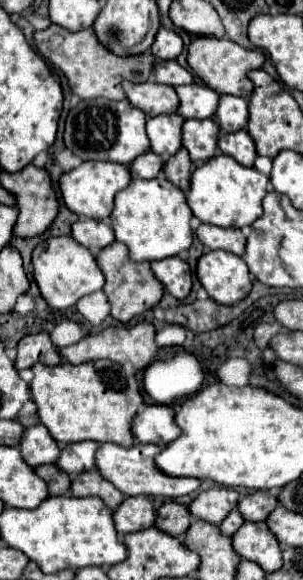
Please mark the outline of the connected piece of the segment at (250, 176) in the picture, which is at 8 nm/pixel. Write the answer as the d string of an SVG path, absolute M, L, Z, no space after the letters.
M219 154L195 168L191 176L191 188L187 194L187 204L193 214L213 226L221 228L245 228L251 226L261 216L261 200L269 192L269 176L257 172L255 168L243 166L231 156Z

